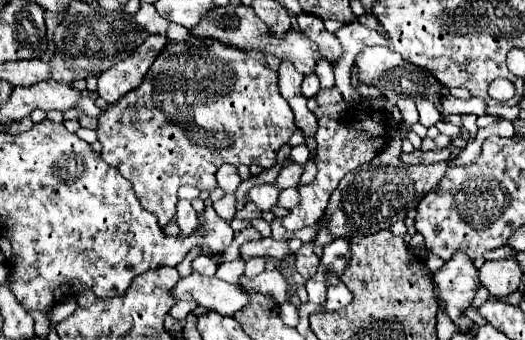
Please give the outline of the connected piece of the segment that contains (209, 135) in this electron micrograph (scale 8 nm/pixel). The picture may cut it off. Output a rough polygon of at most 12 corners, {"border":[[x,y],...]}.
{"border":[[172,41],[98,117],[164,227],[222,163],[272,167],[294,113],[264,57]]}

